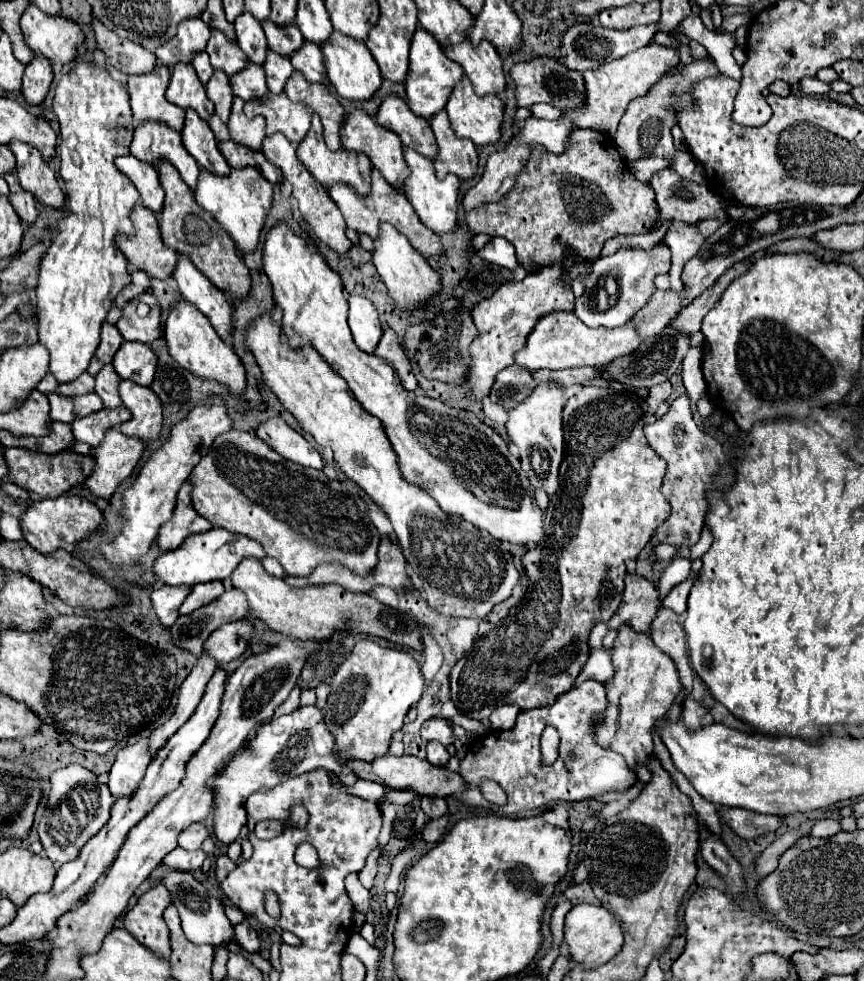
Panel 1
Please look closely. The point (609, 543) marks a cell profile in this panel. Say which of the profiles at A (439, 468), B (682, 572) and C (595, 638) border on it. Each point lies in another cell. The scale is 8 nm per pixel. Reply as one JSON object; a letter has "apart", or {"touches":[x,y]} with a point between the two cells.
{"A":{"touches":[543,531]},"B":"apart","C":{"touches":[588,637]}}

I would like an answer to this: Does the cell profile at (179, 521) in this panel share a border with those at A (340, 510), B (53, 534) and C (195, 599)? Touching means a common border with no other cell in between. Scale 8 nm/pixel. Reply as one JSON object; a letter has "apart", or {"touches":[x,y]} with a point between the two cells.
{"A":{"touches":[194,507]},"B":"apart","C":"apart"}

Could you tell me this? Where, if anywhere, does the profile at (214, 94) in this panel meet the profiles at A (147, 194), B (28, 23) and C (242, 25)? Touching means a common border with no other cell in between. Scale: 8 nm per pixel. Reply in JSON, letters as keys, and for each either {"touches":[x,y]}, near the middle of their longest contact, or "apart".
{"A":"apart","B":"apart","C":"apart"}

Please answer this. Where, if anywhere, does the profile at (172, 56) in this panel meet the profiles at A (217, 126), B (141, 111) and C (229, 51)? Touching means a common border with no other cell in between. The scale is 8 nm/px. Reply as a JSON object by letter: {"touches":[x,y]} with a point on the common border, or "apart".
{"A":"apart","B":{"touches":[165,65]},"C":{"touches":[207,40]}}

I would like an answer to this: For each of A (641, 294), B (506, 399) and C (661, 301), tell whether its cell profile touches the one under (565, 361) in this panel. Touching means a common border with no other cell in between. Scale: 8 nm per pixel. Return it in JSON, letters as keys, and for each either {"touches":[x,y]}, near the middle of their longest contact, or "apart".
{"A":{"touches":[597,326]},"B":{"touches":[523,367]},"C":{"touches":[636,330]}}

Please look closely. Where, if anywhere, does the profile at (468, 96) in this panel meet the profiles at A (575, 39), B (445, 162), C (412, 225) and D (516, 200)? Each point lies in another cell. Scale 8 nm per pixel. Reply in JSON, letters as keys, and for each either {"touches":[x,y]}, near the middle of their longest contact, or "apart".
{"A":"apart","B":{"touches":[457,134]},"C":"apart","D":"apart"}

